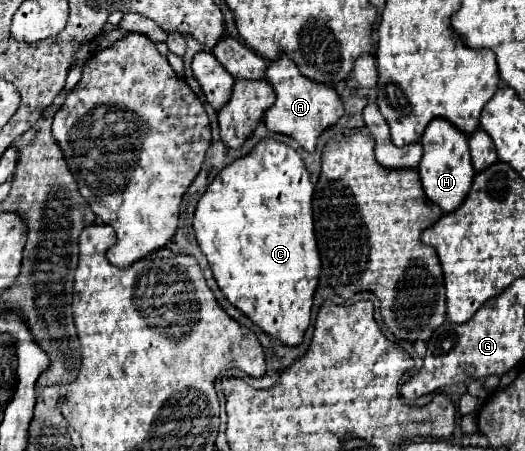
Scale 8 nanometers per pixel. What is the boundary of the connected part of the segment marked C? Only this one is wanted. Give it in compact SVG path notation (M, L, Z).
M266 138L262 140L248 156L236 160L234 164L226 166L216 178L214 182L208 186L208 190L202 194L198 206L196 206L196 212L194 212L194 232L196 232L196 238L198 238L198 244L204 252L204 256L208 258L208 264L210 264L210 270L214 274L214 280L216 284L220 286L222 294L228 298L228 302L232 306L236 306L244 316L248 316L260 330L264 330L268 336L274 336L278 338L282 344L286 346L298 346L302 344L304 340L304 332L308 330L310 326L310 312L312 312L312 300L314 300L314 292L316 292L316 286L318 286L318 278L320 278L320 254L318 254L318 246L316 246L316 236L314 236L314 218L312 218L312 196L314 196L314 184L312 184L312 178L310 178L310 172L306 170L300 154L274 140L274 138Z

